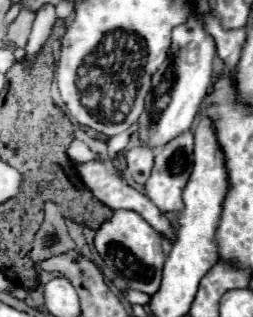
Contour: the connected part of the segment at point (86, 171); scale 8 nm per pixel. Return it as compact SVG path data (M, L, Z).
M88 162L82 166L76 166L84 184L90 188L90 192L108 208L112 210L134 210L138 212L154 230L166 234L170 240L174 240L174 228L168 222L168 218L152 206L150 198L128 186L122 176L108 164L102 162Z

